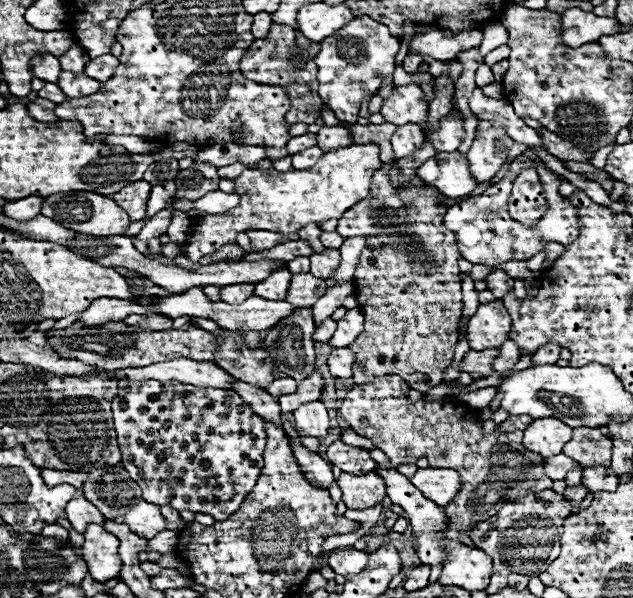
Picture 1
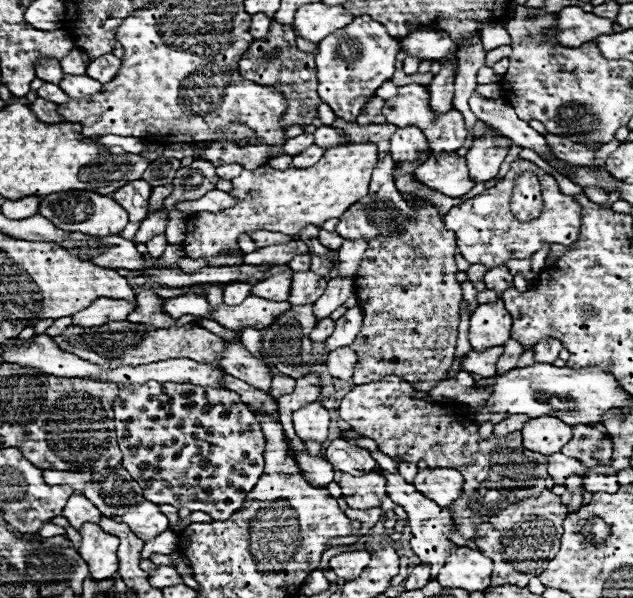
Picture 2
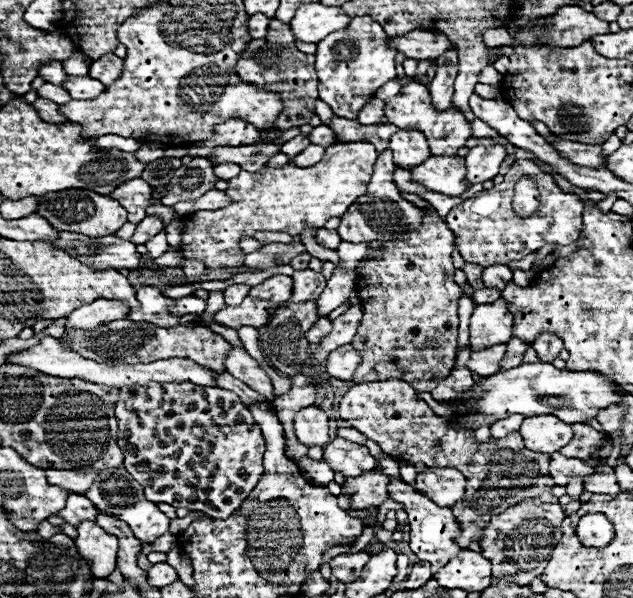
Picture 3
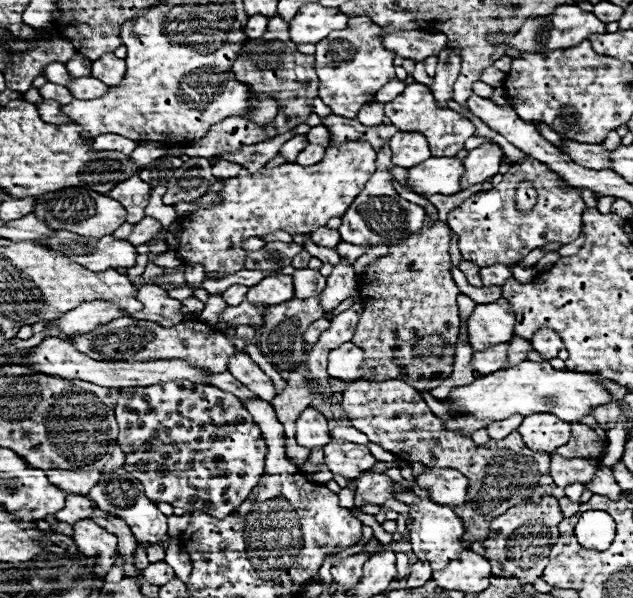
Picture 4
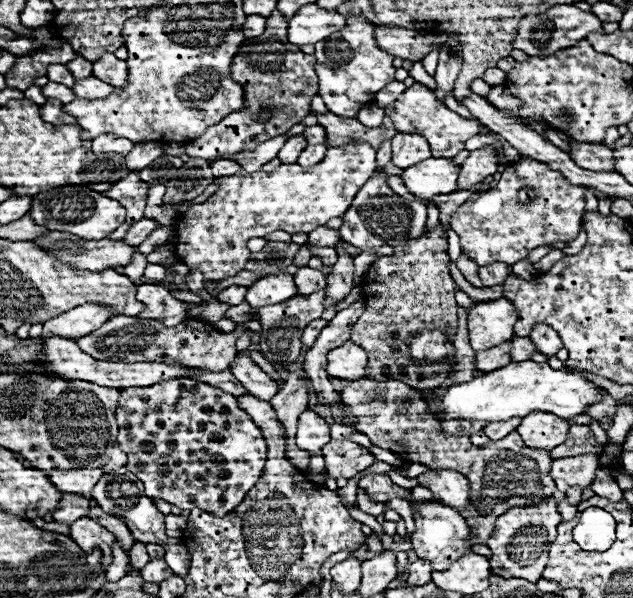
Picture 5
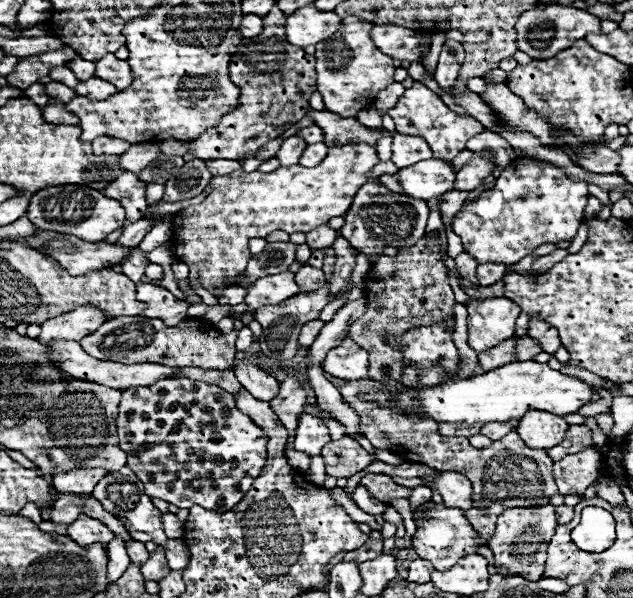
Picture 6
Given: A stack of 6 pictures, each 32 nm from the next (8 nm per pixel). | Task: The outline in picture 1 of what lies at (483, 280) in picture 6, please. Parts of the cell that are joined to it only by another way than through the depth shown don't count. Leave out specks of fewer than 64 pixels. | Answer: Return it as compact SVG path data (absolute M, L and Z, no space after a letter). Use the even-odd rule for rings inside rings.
M494 268L488 276L486 276L486 284L488 284L488 290L492 290L496 294L496 298L504 298L506 290L512 290L512 284L514 280L500 268Z

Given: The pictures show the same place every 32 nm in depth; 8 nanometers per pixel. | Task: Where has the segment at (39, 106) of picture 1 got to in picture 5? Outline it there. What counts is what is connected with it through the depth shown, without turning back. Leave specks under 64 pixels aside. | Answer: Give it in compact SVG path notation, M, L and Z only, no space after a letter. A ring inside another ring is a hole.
M48 100L44 106L40 106L40 114L42 114L42 118L46 120L46 122L50 122L50 124L76 124L78 120L74 118L74 116L70 116L70 114L66 114L64 110L62 110L62 102L56 102L56 100Z

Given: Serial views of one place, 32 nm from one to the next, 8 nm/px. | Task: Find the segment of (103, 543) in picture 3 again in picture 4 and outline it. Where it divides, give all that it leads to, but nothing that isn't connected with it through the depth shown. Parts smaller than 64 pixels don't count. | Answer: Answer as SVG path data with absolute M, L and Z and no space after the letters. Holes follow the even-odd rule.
M84 518L76 524L74 528L74 542L80 546L82 554L94 554L96 552L96 572L100 576L106 576L108 570L114 564L116 558L116 536L100 528L94 520Z

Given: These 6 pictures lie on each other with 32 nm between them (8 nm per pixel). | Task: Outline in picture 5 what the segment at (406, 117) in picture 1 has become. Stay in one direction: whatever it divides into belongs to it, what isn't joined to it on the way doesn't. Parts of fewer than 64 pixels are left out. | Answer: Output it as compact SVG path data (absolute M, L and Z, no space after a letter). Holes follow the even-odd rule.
M414 82L410 88L406 88L406 92L398 96L394 106L386 108L386 116L394 120L398 132L424 136L432 148L434 158L454 158L464 148L464 142L480 132L480 124L476 120L462 118L452 110L448 110L436 98L436 94L420 82Z

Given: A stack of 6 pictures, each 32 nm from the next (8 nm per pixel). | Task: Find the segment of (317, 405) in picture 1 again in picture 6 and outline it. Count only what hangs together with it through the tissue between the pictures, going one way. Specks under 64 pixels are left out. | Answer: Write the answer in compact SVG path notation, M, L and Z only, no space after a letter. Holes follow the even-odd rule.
M310 414L300 416L296 438L294 438L294 450L306 452L310 458L314 458L314 456L320 456L320 450L328 440L330 440L330 434L328 434L328 428L322 424L322 420Z

